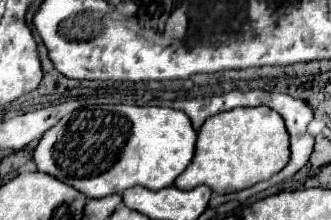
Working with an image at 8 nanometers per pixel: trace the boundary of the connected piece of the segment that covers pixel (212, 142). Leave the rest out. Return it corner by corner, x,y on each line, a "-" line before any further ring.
240,107
218,113
200,127
196,153
190,167
176,179
180,189
210,185
214,193
228,193
252,187
280,173
290,161
290,137
284,119
270,107

